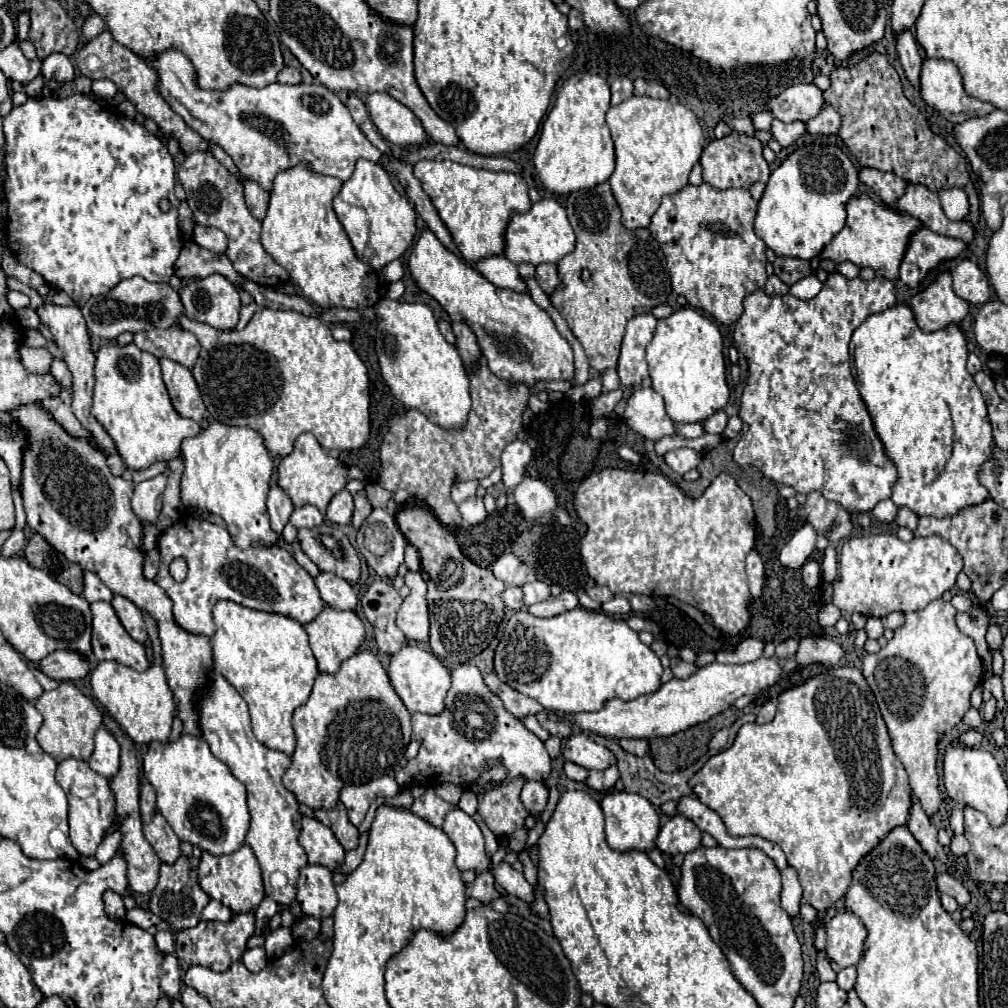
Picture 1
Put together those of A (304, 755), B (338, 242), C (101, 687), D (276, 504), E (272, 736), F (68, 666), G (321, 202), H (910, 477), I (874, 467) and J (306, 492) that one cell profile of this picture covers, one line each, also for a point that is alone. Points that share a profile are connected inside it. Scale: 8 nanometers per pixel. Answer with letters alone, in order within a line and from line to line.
A
B G
C
D
E
F
H
I
J

